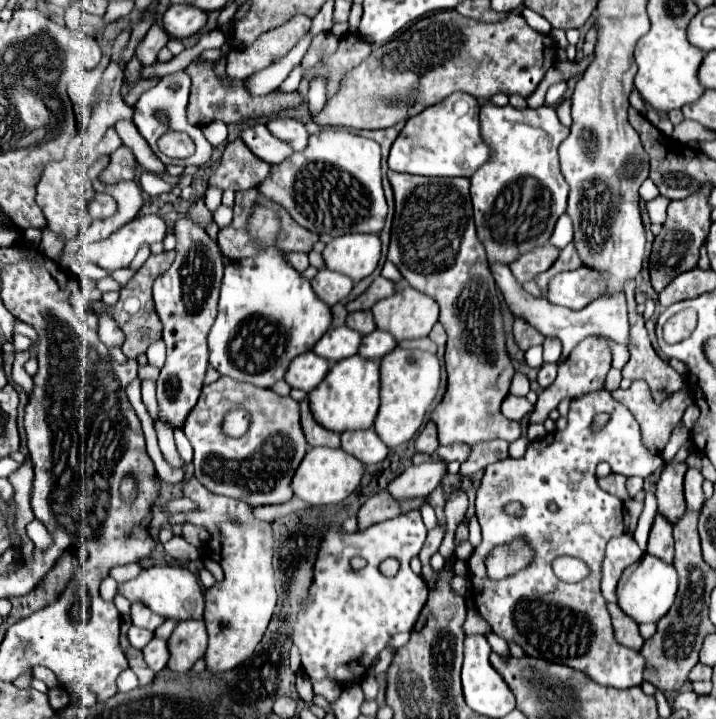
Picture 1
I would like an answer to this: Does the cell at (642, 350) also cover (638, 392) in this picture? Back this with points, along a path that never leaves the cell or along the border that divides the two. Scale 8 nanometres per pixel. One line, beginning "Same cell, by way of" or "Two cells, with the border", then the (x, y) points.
Two cells, with the border (632, 383), (637, 381), (647, 382), (652, 398), (659, 403), (666, 401), (666, 398), (669, 398), (672, 394), (674, 394), (674, 392), (688, 388)

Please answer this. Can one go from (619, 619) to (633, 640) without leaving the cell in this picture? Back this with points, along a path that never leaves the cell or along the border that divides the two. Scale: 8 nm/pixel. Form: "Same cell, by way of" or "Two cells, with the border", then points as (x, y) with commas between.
Same cell, by way of (629, 630)

